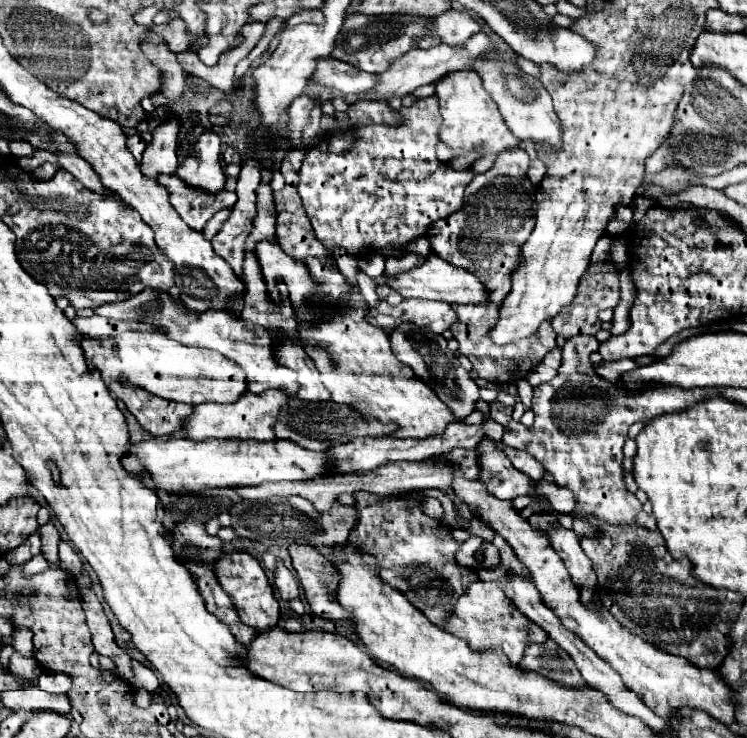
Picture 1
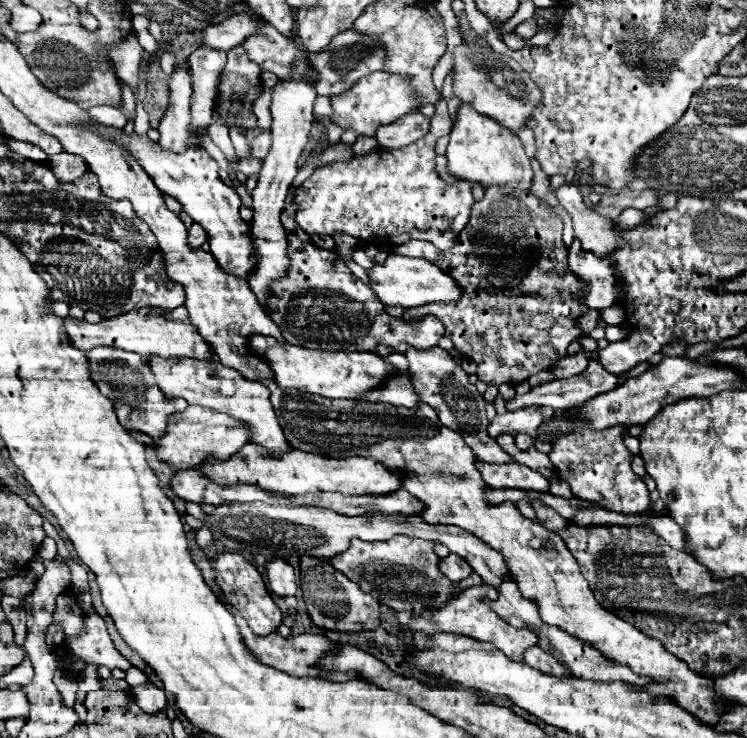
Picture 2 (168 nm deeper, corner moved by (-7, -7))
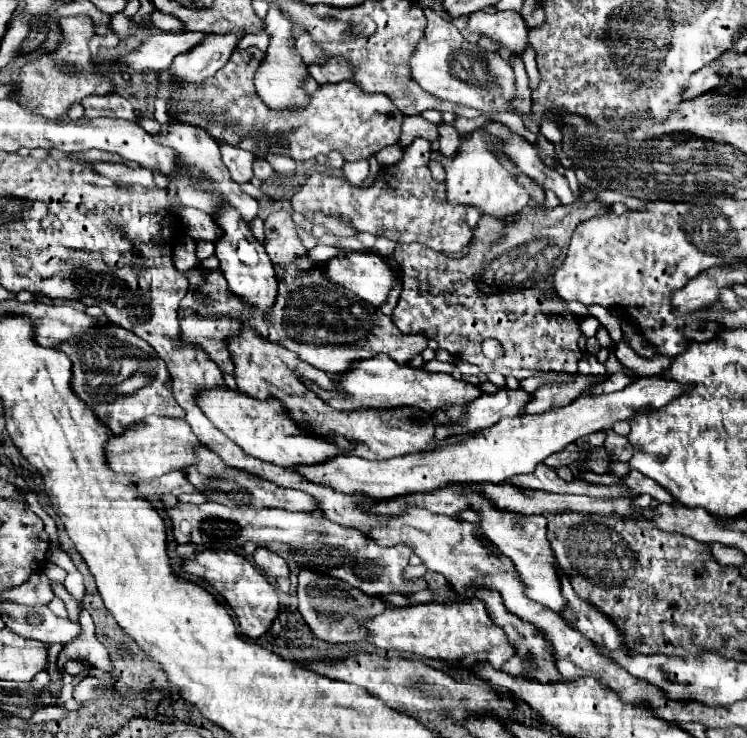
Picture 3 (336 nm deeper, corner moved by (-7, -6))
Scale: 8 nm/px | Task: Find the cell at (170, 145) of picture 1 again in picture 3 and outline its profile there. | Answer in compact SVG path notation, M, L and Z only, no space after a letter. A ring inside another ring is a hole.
M242 29L236 33L210 33L202 43L198 43L190 51L176 55L170 71L182 81L202 83L226 65L244 35L246 33Z

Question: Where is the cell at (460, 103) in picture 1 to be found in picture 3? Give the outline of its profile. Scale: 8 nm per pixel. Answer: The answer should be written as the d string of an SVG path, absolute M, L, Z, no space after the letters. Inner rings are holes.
M484 129L472 131L472 137L466 139L454 159L444 159L444 169L446 169L446 185L448 185L448 201L452 205L464 205L464 207L476 207L482 215L490 215L494 219L504 219L504 217L514 217L518 215L526 205L528 205L528 193L524 187L508 175L506 167L492 155L492 147L502 149L502 141L498 137L488 135Z

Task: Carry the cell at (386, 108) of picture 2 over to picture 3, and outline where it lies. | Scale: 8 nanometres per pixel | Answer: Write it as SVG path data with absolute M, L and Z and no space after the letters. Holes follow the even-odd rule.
M206 79L200 85L180 85L178 103L172 115L180 123L192 123L208 129L216 141L246 149L256 159L266 155L286 155L294 161L314 159L316 155L338 151L346 161L368 159L380 149L398 143L404 115L390 105L386 95L364 95L352 81L336 85L320 85L308 103L300 109L274 111L264 105L252 79ZM230 121L230 125L228 125ZM208 123L208 125L206 125Z

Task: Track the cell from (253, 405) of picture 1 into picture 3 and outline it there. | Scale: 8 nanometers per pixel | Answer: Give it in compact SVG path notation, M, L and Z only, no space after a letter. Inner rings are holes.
M150 415L140 423L128 427L122 435L110 437L106 445L106 463L118 475L132 475L138 481L166 475L168 471L182 471L194 463L194 447L200 441L194 437L190 425L184 419L170 419Z

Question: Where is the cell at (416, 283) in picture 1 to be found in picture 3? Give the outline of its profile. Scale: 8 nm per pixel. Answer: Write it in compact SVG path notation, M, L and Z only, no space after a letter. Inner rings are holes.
M346 251L336 255L326 263L324 273L330 283L350 289L374 307L380 307L386 301L392 285L396 283L396 275L390 265L380 255L368 251Z

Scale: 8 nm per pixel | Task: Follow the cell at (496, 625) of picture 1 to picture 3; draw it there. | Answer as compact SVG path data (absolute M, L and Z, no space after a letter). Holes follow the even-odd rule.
M468 599L452 605L440 605L440 603L426 603L426 605L410 605L410 607L388 607L382 615L376 615L372 619L366 619L362 623L368 629L368 641L380 649L396 649L414 653L428 659L440 659L450 665L458 667L474 667L476 663L490 663L494 669L500 669L512 655L514 647L510 647L504 631L496 627L480 599Z

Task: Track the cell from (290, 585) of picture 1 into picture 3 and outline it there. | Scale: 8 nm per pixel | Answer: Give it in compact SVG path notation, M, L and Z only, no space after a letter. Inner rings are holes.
M256 547L256 551L252 553L252 559L254 559L254 563L256 563L268 577L288 577L288 575L290 575L290 569L288 569L286 561L284 561L280 555L268 551L266 547Z

